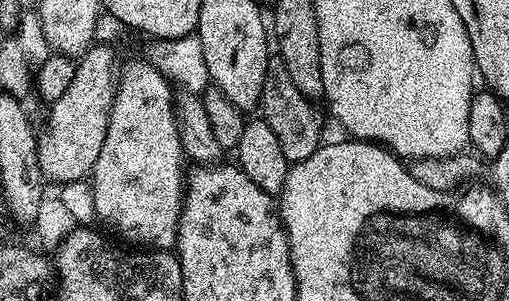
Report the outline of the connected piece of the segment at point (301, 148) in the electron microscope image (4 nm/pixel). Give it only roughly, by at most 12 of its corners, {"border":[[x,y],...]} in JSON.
{"border":[[281,57],[265,70],[261,119],[287,162],[323,143],[322,116]]}

